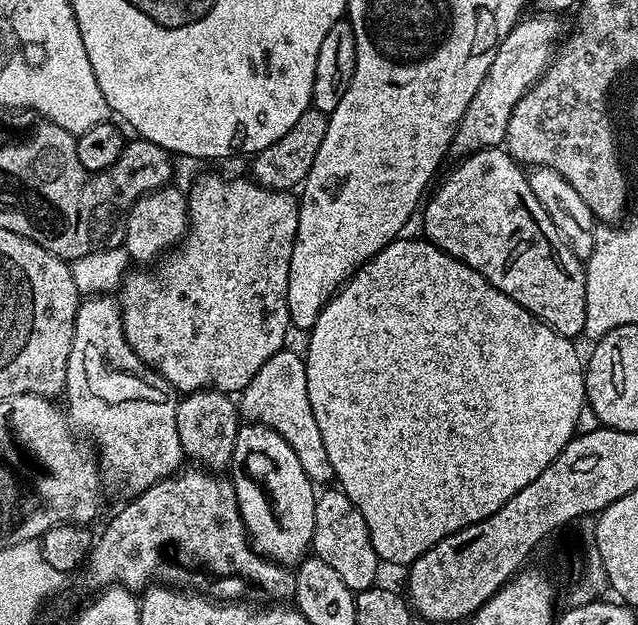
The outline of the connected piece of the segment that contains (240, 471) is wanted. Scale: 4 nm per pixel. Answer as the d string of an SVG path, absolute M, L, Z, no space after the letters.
M245 422L238 427L233 460L229 463L239 514L255 551L277 564L296 566L306 559L313 543L318 493L307 478L295 450L275 430Z

